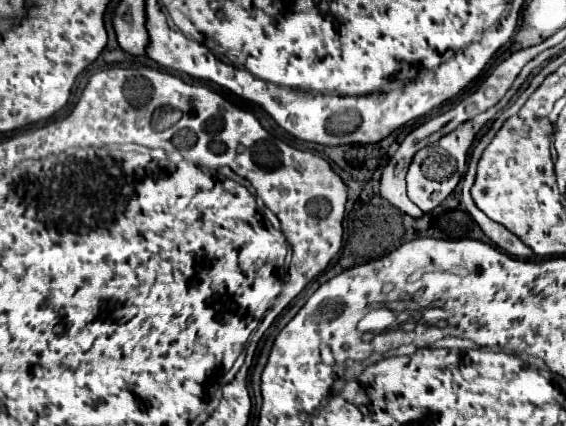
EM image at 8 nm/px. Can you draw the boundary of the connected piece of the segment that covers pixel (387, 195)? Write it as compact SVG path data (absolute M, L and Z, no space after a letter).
M381 182L381 196L385 200L389 200L393 206L397 206L401 212L413 216L413 218L421 218L423 214L415 214L417 206L407 198L405 194L405 182Z

